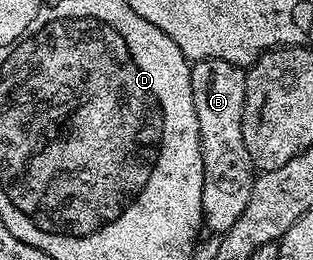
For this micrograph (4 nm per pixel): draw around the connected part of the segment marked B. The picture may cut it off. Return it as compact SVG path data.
M199 59L191 66L190 80L196 121L200 121L200 145L204 157L202 221L207 232L224 233L232 229L240 213L244 213L244 205L248 205L256 178L248 149L244 149L242 132L246 71L228 61Z

